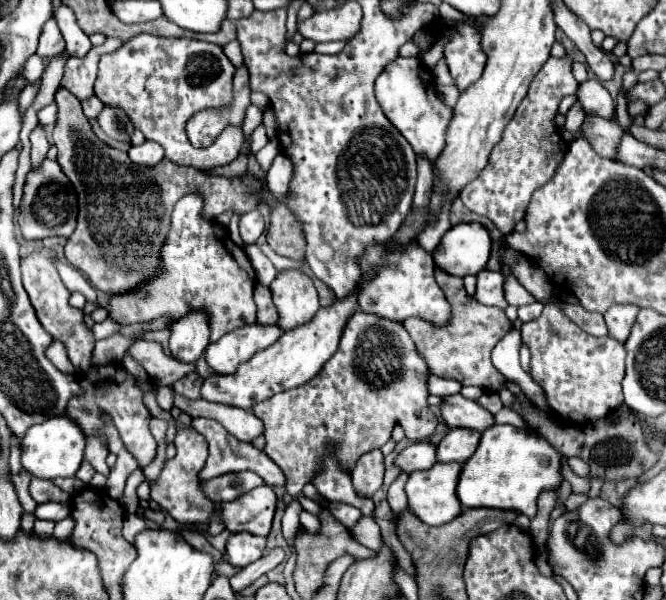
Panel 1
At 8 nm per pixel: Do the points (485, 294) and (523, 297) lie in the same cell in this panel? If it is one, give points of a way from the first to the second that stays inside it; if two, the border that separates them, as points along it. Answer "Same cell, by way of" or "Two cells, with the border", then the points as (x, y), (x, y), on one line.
Two cells, with the border (501, 271), (505, 277), (503, 290), (505, 300), (507, 300), (508, 305)

